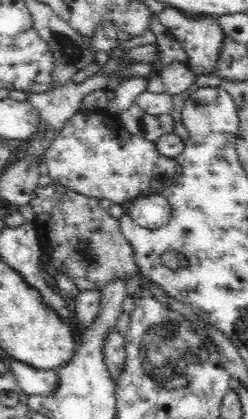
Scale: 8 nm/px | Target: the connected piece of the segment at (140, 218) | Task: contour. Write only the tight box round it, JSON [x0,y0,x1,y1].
[128,192,172,230]

